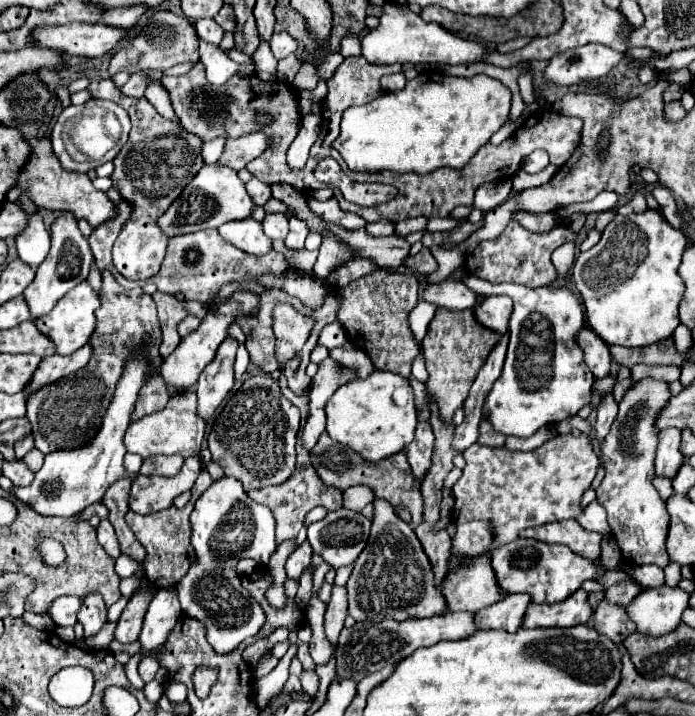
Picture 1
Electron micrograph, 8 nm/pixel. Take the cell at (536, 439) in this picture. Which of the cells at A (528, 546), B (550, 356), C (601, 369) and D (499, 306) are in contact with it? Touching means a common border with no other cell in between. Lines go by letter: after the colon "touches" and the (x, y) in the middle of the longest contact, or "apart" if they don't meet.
A: apart
B: touches (532, 433)
C: apart
D: apart

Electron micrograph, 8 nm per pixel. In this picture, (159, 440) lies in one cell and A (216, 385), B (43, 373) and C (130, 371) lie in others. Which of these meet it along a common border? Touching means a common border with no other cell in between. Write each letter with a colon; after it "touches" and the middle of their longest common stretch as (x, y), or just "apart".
A: touches (197, 406)
B: apart
C: touches (124, 437)

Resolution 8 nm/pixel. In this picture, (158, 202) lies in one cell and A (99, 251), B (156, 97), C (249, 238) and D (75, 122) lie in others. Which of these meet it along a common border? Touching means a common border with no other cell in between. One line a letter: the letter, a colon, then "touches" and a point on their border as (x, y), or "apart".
A: touches (119, 232)
B: touches (158, 112)
C: apart
D: touches (119, 105)

